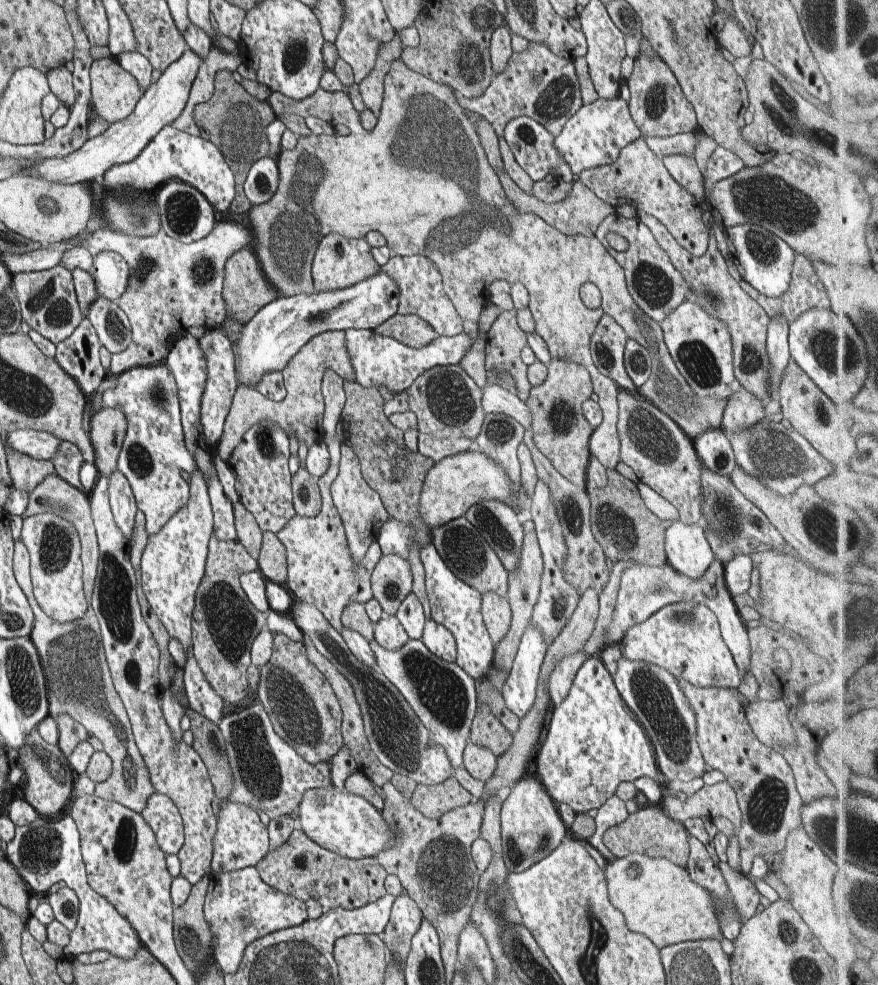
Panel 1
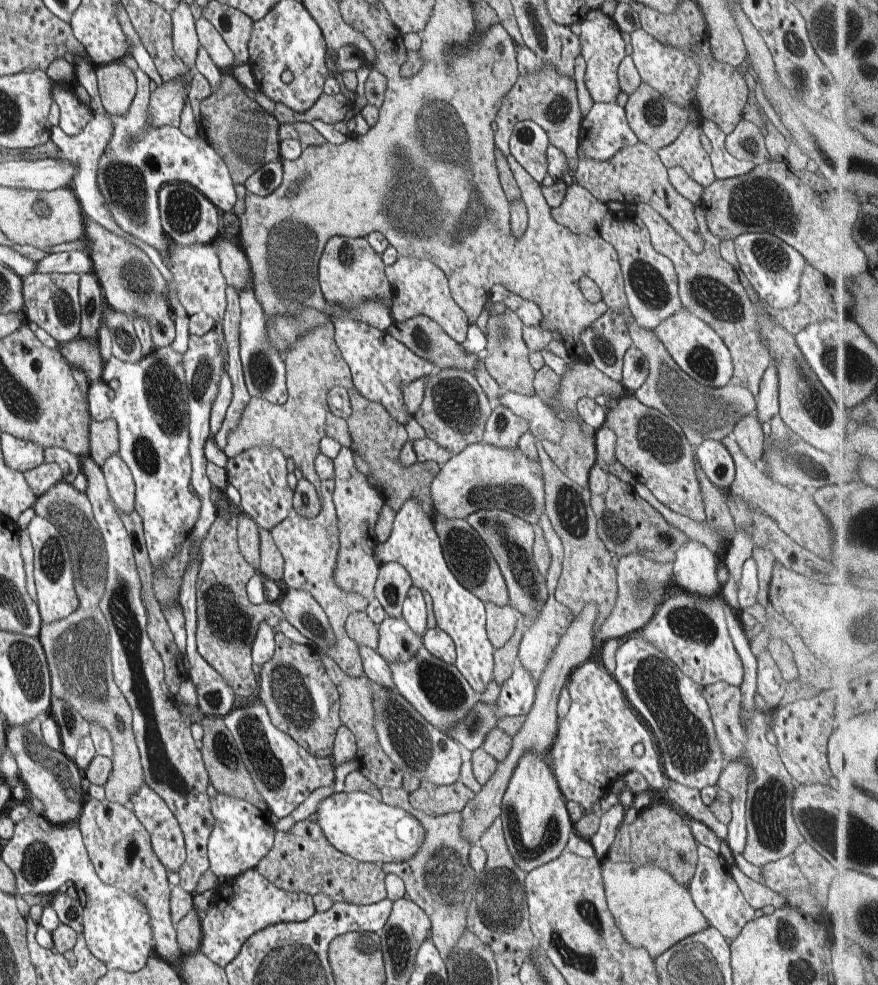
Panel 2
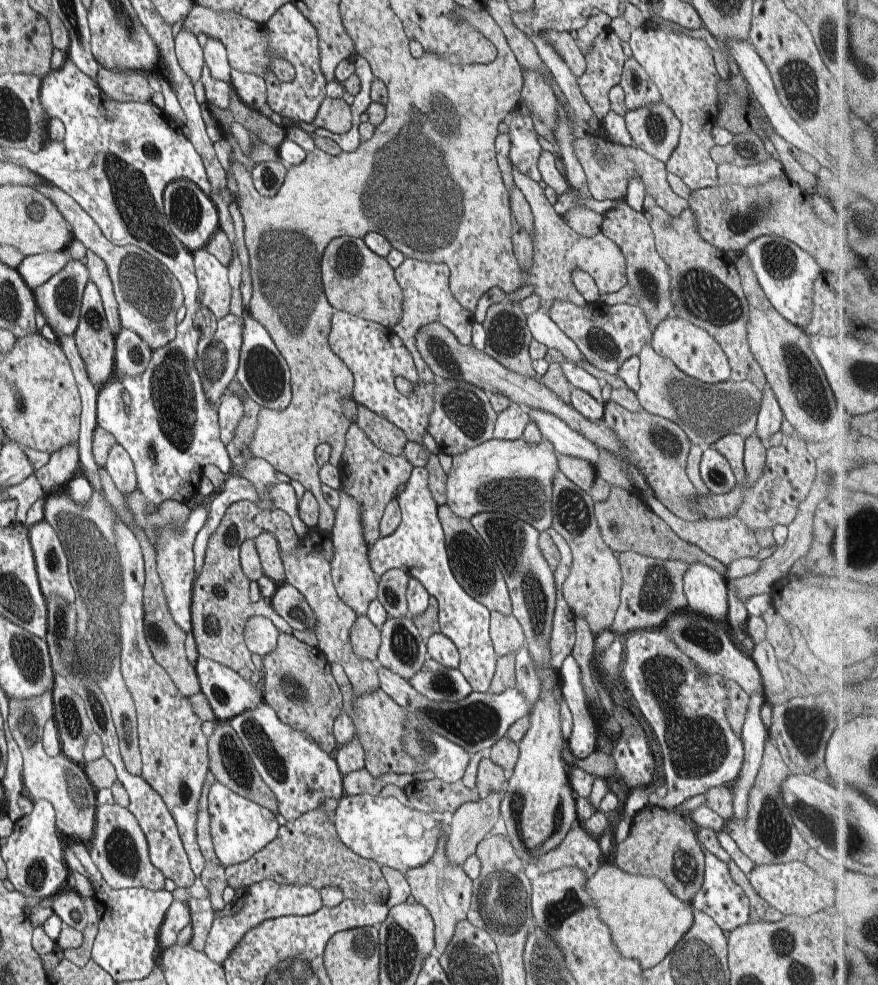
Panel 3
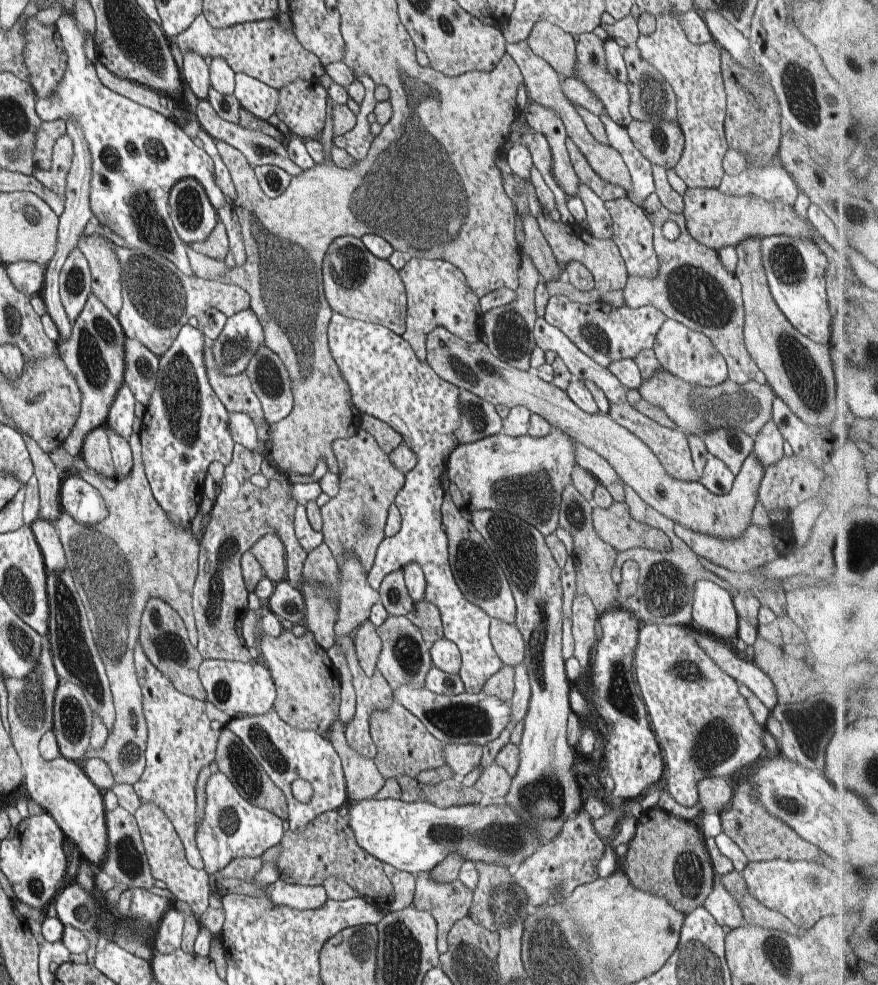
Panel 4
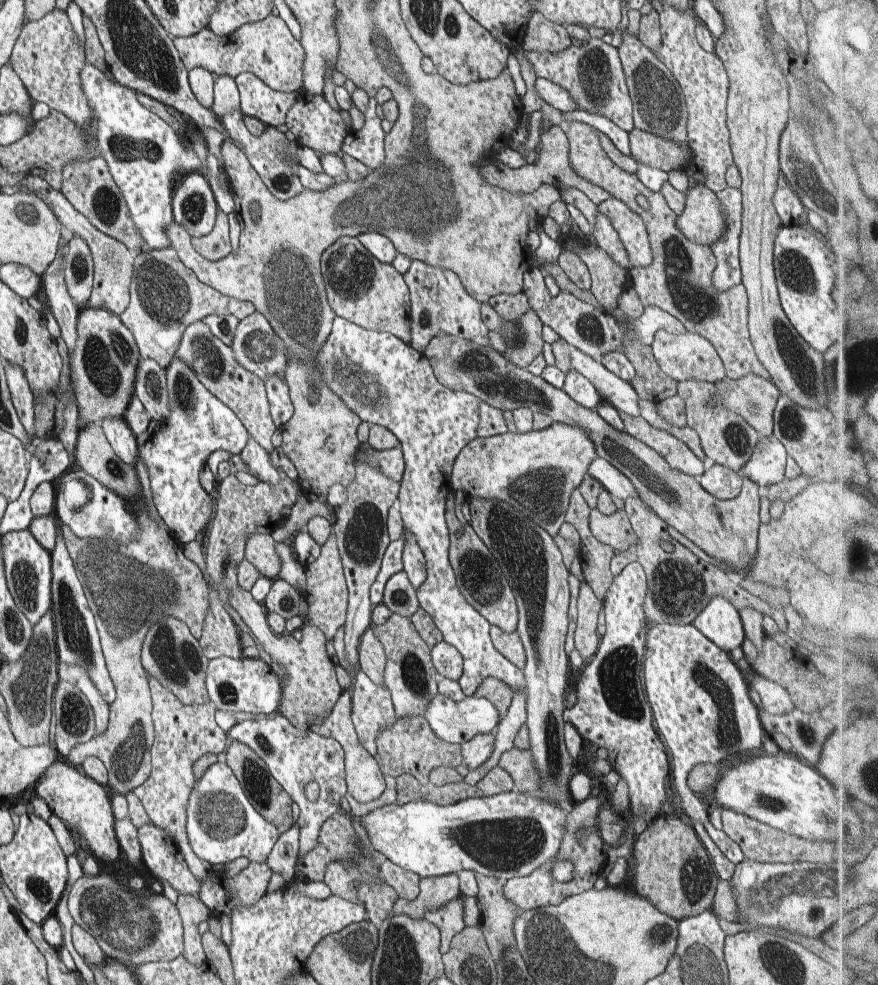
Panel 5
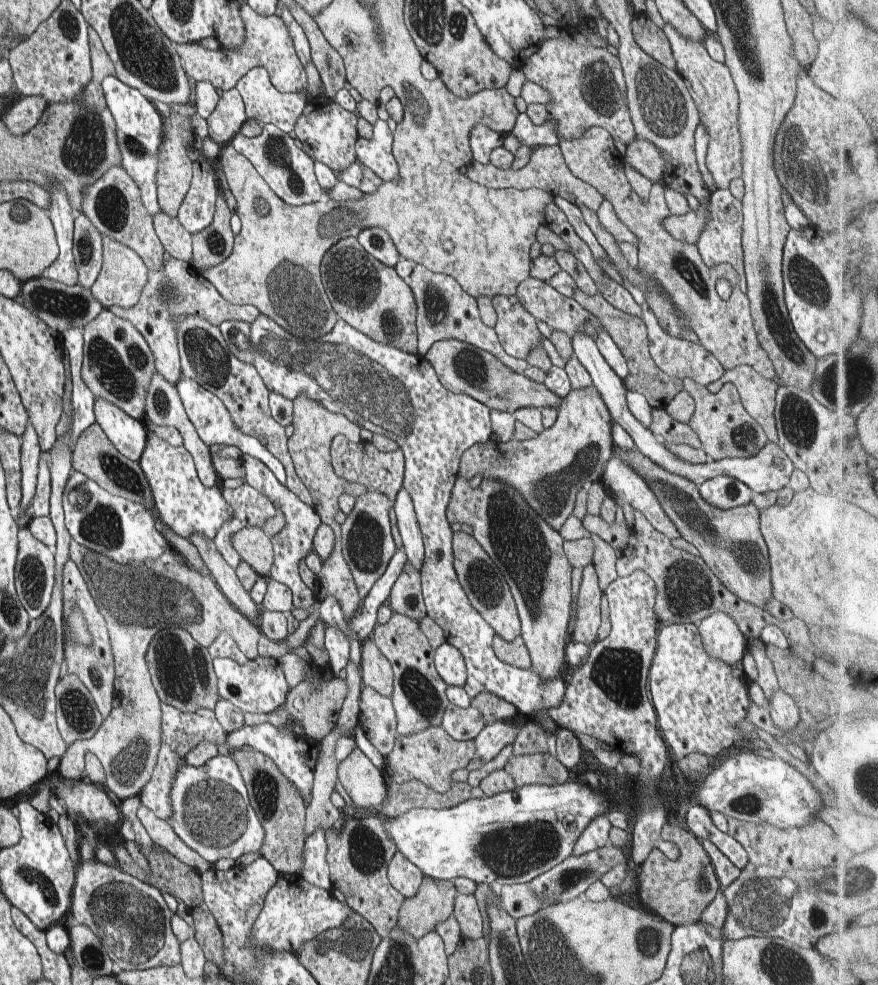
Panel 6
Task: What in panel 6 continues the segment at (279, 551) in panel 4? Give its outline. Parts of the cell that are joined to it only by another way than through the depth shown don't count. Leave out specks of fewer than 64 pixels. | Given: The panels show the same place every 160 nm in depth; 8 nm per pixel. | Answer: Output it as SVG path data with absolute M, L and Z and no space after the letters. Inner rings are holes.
M244 527L231 538L234 550L260 577L269 578L274 560L272 539L260 527Z

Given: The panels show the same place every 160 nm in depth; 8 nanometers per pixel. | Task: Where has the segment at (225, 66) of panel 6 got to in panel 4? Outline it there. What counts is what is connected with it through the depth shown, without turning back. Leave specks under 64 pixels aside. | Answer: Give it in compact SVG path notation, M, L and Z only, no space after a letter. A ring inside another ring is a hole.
M199 14L184 32L173 38L173 42L183 56L192 51L204 58L222 57L235 73L250 75L278 90L298 79L316 80L325 73L319 58L307 51L296 35L279 23L277 17L217 29L210 26L203 14Z

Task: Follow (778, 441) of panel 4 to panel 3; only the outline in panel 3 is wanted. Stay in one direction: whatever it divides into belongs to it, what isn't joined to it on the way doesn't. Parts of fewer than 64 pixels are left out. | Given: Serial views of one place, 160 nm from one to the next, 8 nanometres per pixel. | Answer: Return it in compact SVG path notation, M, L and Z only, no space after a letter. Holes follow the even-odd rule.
M768 383L765 384L765 388L762 391L763 397L757 416L755 433L768 450L771 447L770 438L772 438L778 430L781 430L781 422L784 416Z

